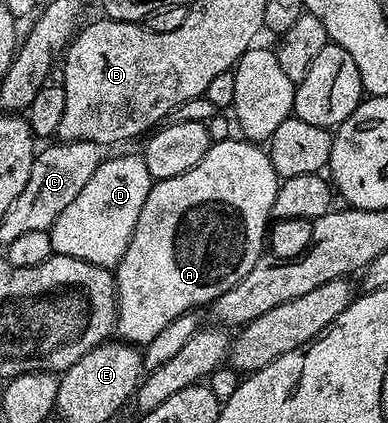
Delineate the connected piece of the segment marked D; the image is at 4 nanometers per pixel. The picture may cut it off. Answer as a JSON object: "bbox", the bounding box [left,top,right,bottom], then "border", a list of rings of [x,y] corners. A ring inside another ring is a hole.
{"bbox":[49,155,151,269],"border":[[[141,155],[103,159],[80,194],[61,211],[49,228],[54,252],[113,269],[120,262],[136,230],[136,222],[140,218],[140,210],[144,210],[144,198],[148,198],[151,183],[148,166]]]}

